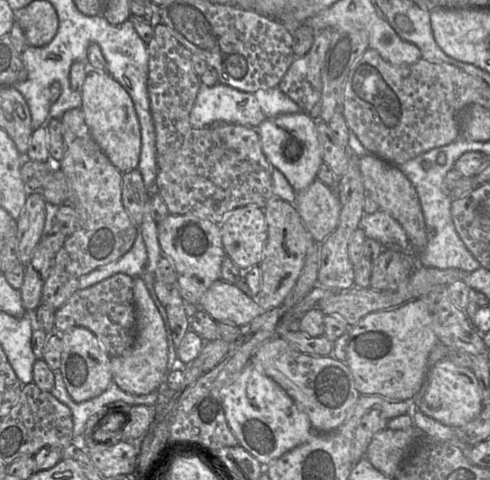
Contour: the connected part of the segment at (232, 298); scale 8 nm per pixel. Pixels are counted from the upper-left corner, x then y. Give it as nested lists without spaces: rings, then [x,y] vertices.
[[[223,279],[208,288],[198,307],[208,312],[216,322],[239,327],[247,327],[263,312],[256,297],[246,295],[235,284]]]

